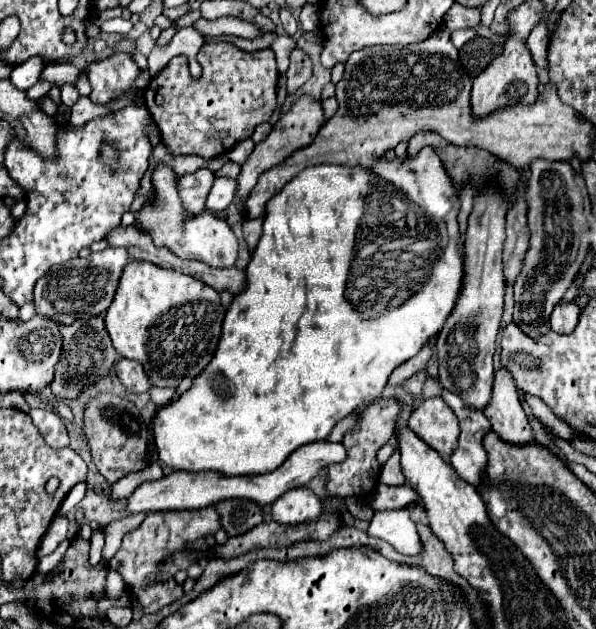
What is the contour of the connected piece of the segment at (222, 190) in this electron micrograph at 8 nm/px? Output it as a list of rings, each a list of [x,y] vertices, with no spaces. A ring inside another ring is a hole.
[[[215,178],[215,184],[207,196],[207,210],[211,212],[223,212],[227,210],[227,206],[231,204],[233,196],[235,196],[235,188],[237,188],[237,180],[231,178]]]

